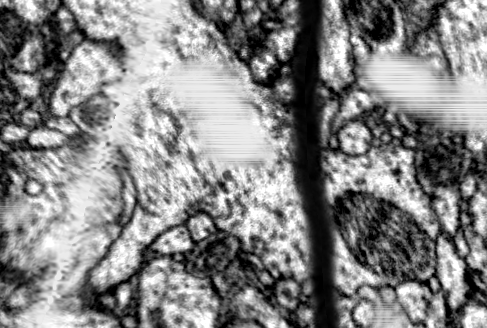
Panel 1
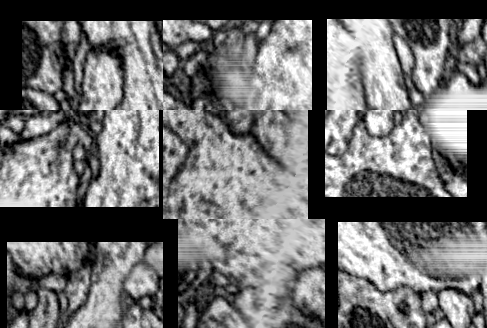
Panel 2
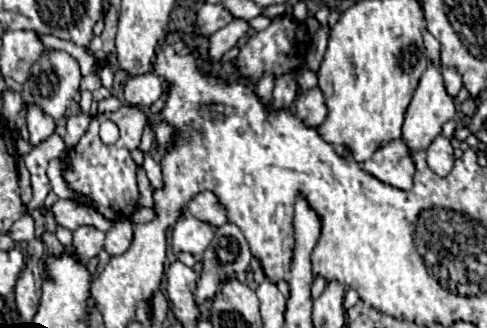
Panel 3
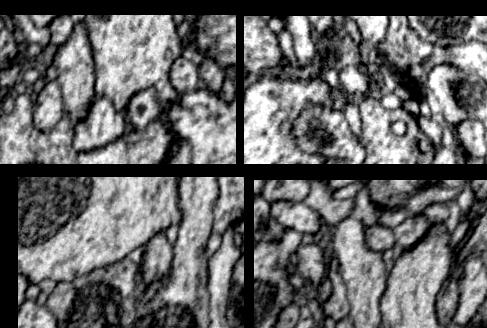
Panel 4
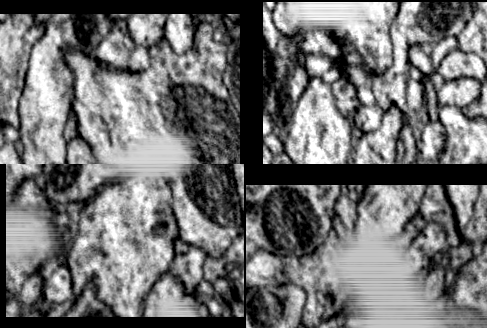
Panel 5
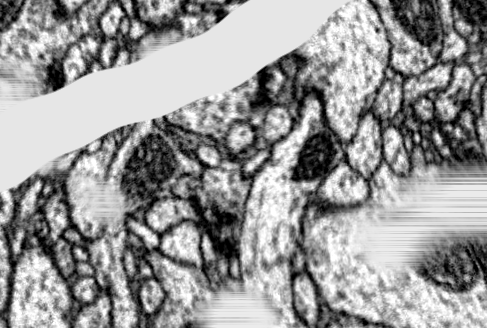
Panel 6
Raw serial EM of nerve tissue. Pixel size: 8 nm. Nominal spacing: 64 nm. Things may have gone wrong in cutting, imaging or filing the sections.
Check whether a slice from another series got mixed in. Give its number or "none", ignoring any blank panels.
none

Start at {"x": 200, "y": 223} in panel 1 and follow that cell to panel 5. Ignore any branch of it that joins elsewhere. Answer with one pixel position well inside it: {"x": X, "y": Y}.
{"x": 459, "y": 64}

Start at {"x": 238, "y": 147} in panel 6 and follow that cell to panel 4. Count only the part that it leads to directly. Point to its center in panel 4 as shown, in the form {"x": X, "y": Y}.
{"x": 211, "y": 76}

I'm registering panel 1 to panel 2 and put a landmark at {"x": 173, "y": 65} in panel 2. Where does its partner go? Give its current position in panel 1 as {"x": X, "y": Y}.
{"x": 226, "y": 21}

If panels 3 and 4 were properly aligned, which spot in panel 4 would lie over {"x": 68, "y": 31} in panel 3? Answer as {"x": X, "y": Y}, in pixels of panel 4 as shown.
{"x": 438, "y": 39}

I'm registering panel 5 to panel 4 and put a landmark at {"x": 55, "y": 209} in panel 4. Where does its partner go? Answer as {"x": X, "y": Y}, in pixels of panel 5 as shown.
{"x": 195, "y": 132}

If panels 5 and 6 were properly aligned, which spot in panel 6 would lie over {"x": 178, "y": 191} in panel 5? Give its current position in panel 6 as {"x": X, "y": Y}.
{"x": 385, "y": 17}

